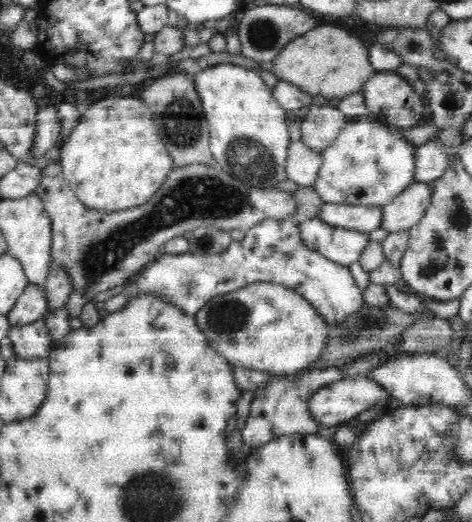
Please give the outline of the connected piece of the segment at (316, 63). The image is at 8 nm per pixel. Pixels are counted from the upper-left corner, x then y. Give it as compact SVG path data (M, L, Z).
M318 25L292 40L272 61L271 72L312 96L336 103L340 98L362 91L374 69L368 60L368 46L358 36L336 25Z

